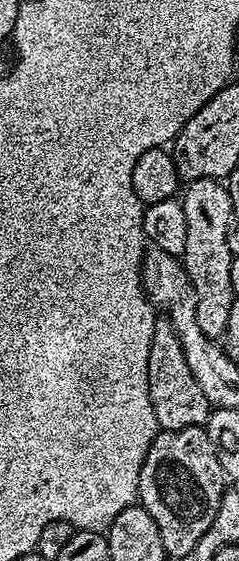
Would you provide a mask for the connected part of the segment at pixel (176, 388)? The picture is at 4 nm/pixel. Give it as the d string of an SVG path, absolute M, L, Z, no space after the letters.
M165 319L158 320L151 339L149 394L155 419L162 430L182 429L192 425L203 427L209 422L211 406L207 395L203 395L199 383L195 383L195 375L191 375L191 367L187 367L187 355L183 355L179 335Z

